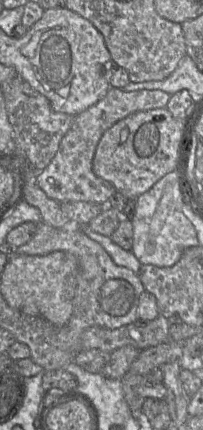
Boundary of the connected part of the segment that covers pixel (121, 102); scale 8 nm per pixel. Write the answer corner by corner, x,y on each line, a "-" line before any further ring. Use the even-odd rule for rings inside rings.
110,88
103,99
75,116
49,165
37,172
38,186
49,198
59,203
85,201
107,206
116,189
112,183
99,178
93,172
93,158
102,135
115,123
135,112
166,108
170,96
160,90
124,92
118,88

